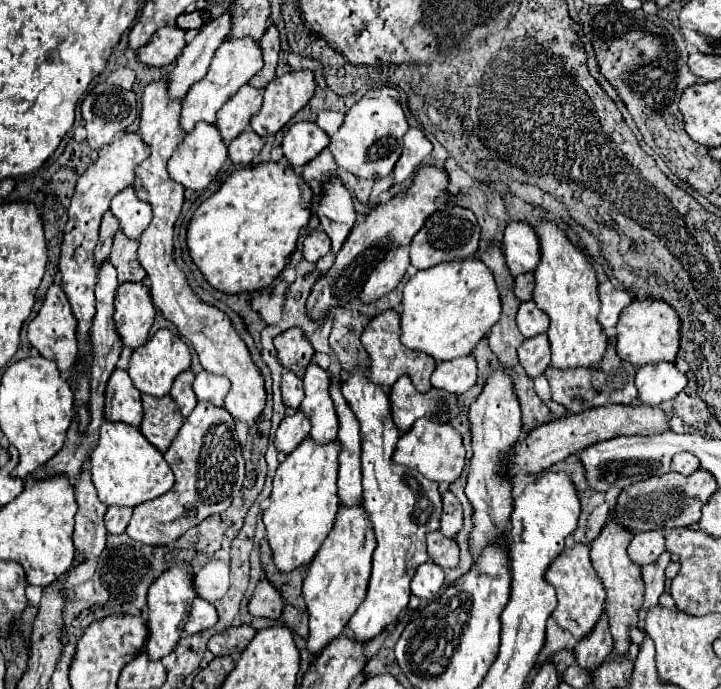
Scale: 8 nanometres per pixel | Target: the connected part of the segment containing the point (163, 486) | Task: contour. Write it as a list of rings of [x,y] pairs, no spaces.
[[[105,421],[101,425],[99,443],[91,455],[91,475],[97,495],[107,505],[135,507],[149,499],[161,497],[173,487],[173,471],[159,449],[153,449],[141,429],[121,421]]]

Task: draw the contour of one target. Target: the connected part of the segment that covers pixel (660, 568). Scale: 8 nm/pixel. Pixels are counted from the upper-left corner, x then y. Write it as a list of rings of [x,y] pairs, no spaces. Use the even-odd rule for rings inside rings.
[[[665,551],[655,563],[649,563],[641,567],[643,571],[643,581],[645,581],[645,603],[639,613],[639,629],[643,629],[643,619],[645,611],[653,605],[657,605],[659,597],[665,593],[665,567],[671,563],[671,553]]]

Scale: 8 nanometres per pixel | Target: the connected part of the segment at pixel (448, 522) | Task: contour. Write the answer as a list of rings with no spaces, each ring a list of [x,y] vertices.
[[[445,491],[443,493],[443,515],[441,515],[441,533],[445,537],[453,537],[461,531],[463,527],[463,509],[461,509],[461,503],[459,499],[451,493],[451,491]]]

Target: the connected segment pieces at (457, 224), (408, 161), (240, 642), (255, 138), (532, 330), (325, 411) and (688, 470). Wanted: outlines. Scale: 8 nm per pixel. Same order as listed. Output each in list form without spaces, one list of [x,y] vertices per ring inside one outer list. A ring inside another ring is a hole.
[[[447,205],[443,211],[435,211],[421,231],[413,237],[409,251],[411,251],[411,265],[417,269],[429,269],[443,261],[457,261],[471,257],[479,247],[479,233],[481,227],[477,223],[477,217],[471,209],[459,207],[459,205]]]
[[[411,127],[403,137],[403,153],[393,169],[395,183],[403,185],[403,181],[411,179],[417,171],[417,167],[423,163],[423,159],[431,153],[431,141],[425,137],[421,129]]]
[[[239,625],[239,627],[229,627],[217,635],[213,635],[213,639],[209,639],[209,651],[213,655],[231,655],[237,657],[235,653],[241,653],[249,641],[255,637],[255,629],[251,625]]]
[[[245,129],[239,137],[229,143],[229,159],[235,165],[249,165],[253,157],[261,153],[263,145],[263,139],[253,129]]]
[[[525,301],[521,303],[519,313],[517,313],[517,327],[523,333],[523,337],[529,339],[547,331],[549,317],[533,301]]]
[[[309,363],[303,377],[303,389],[305,399],[299,409],[311,419],[311,437],[317,443],[333,441],[339,431],[339,419],[329,393],[329,373],[319,365]]]
[[[677,453],[671,461],[671,471],[677,471],[681,475],[691,475],[699,469],[699,459],[689,453]]]

